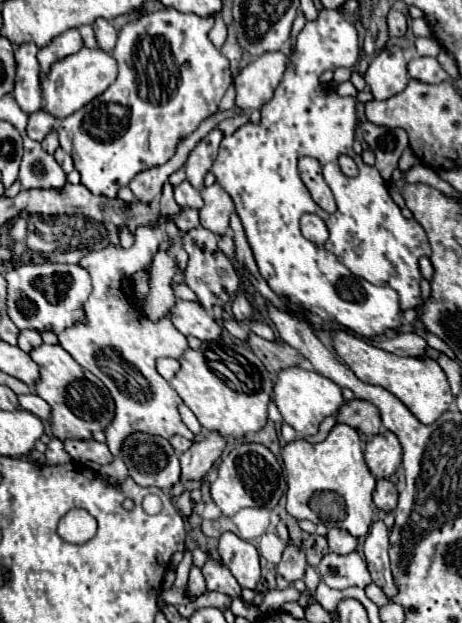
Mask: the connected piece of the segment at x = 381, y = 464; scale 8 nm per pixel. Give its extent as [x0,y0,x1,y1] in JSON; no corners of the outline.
[364,430,402,478]

